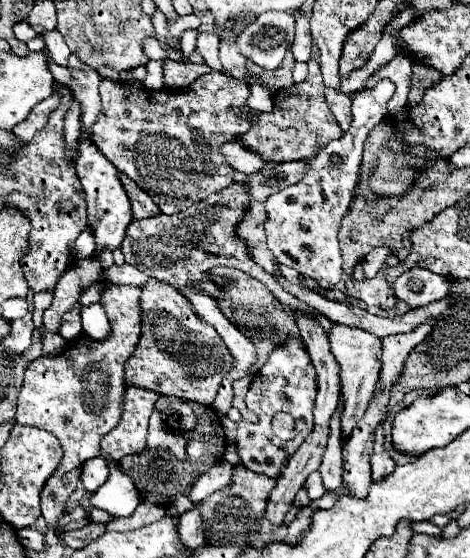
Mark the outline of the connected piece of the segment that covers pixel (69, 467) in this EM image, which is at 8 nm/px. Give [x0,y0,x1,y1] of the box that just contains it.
[17,284,141,524]

